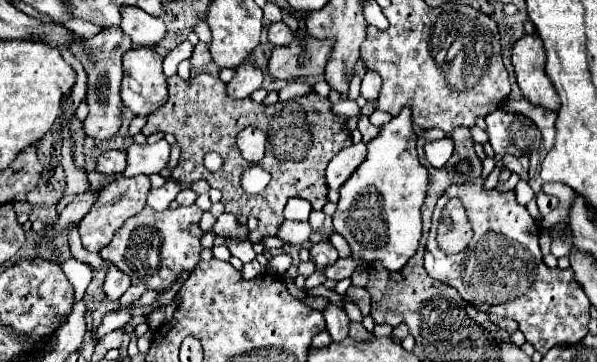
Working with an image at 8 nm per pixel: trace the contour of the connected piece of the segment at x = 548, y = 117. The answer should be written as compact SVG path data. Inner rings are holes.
M507 99L507 105L503 109L505 111L513 111L513 113L523 113L525 117L529 117L539 127L539 131L543 133L545 149L547 151L551 149L553 139L555 139L555 119L557 119L557 113L555 111L549 111L545 107L535 107L527 99L521 99L521 101Z

